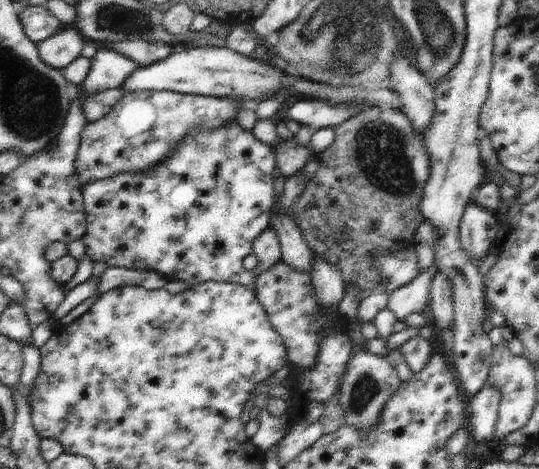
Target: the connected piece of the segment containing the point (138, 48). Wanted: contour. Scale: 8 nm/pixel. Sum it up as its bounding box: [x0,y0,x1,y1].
[109,42,177,66]

